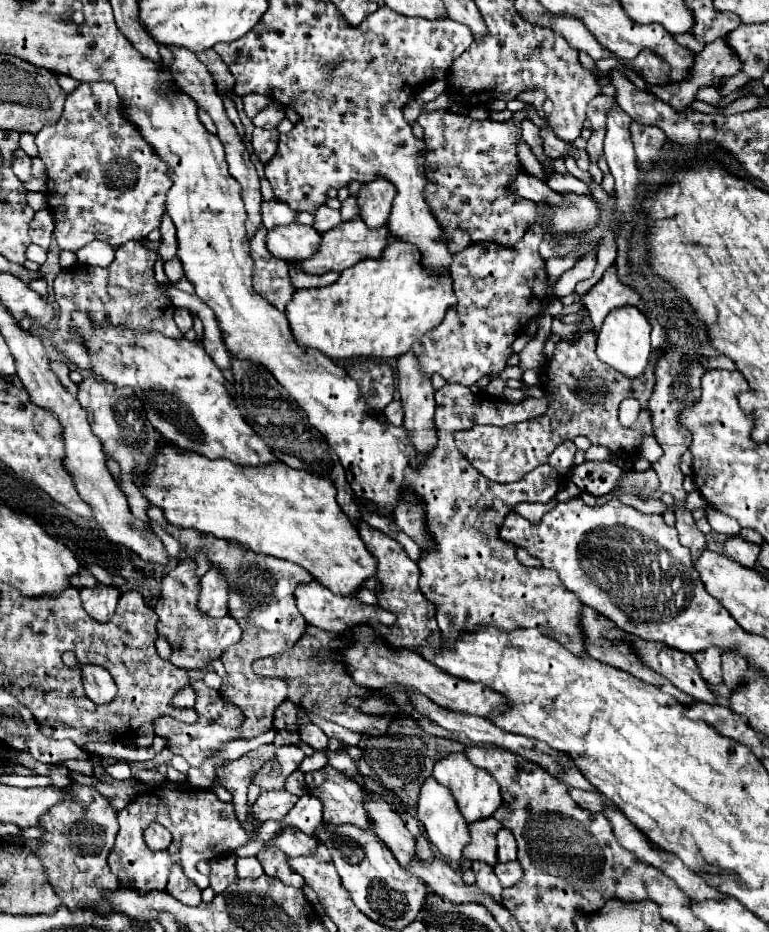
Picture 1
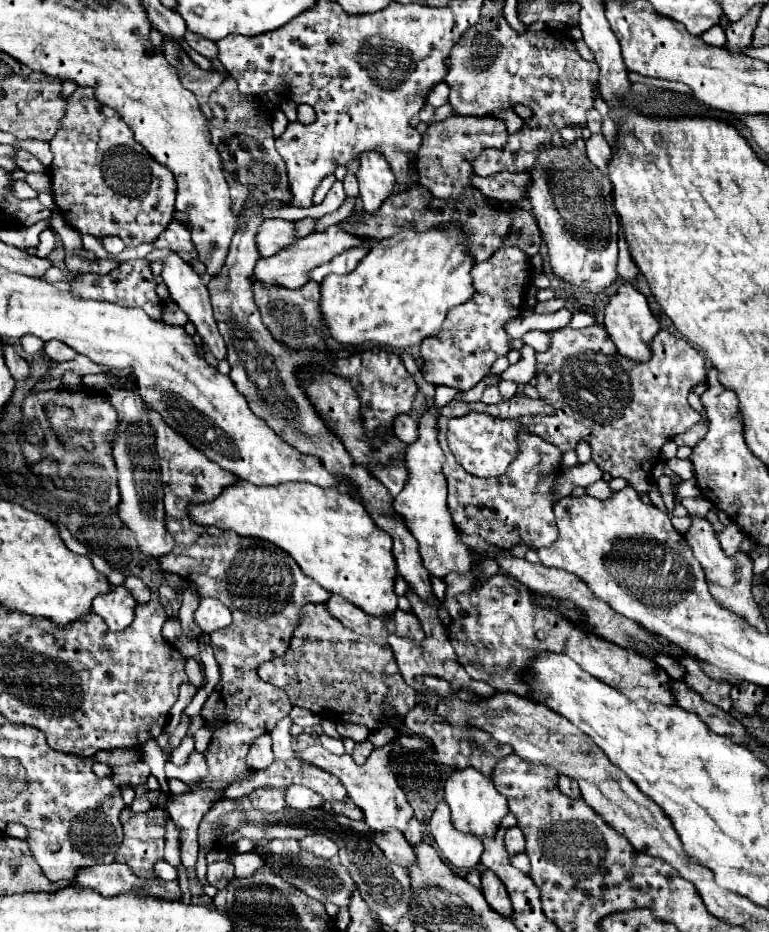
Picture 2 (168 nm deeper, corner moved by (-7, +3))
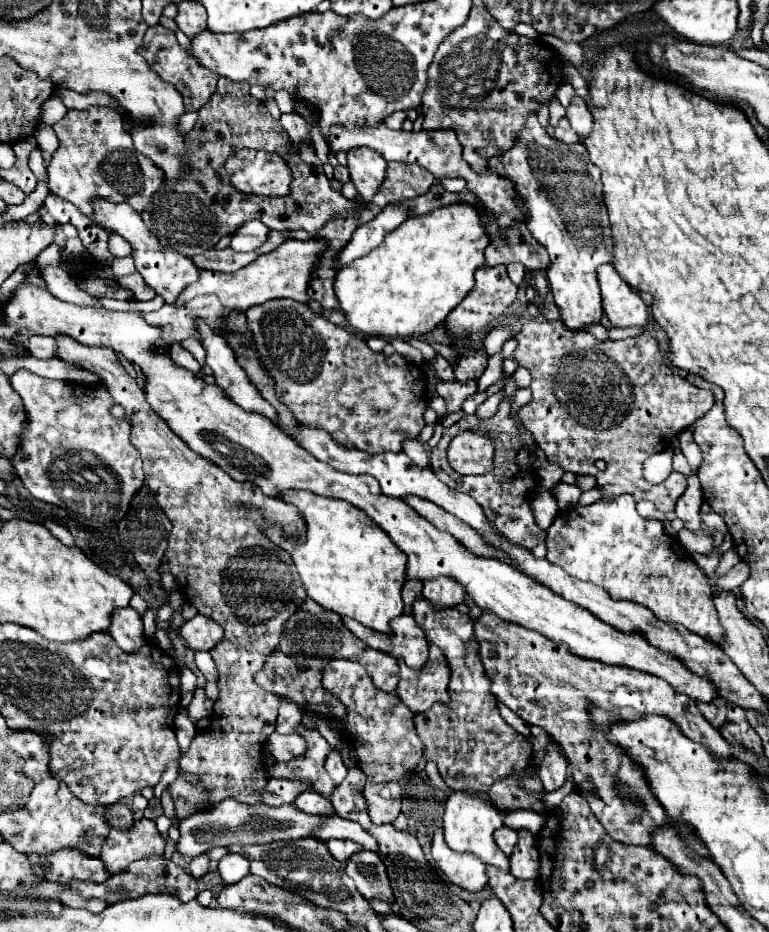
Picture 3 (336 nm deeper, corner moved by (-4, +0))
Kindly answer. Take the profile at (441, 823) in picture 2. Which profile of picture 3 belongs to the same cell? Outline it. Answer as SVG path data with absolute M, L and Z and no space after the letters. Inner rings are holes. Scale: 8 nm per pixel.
M437 829L433 835L433 859L437 863L437 869L449 883L459 885L469 893L479 893L487 887L489 879L485 865L473 859L473 855L457 855L455 851L449 851L447 843L443 841L441 829Z

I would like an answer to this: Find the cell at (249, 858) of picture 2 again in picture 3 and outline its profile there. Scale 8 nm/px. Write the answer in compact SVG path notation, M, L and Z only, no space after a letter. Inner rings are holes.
M227 853L219 861L219 877L223 879L225 885L233 885L239 879L243 879L249 873L249 861L241 855L231 855Z

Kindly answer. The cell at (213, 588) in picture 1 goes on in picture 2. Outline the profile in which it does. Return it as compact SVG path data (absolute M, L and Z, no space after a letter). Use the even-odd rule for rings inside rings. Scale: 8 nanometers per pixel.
M210 596L202 598L194 618L196 618L196 624L202 628L202 632L206 632L206 634L210 634L214 630L222 630L232 624L230 610L218 598L210 598Z

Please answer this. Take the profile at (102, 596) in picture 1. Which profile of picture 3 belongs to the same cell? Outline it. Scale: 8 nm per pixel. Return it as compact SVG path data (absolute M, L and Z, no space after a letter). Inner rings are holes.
M131 607L127 609L117 609L111 619L109 635L115 639L115 643L125 651L125 653L135 653L145 645L145 635L143 635L143 621L139 613Z

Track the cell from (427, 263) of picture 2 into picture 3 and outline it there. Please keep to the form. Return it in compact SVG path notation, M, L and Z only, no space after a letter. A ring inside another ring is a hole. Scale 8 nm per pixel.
M453 203L427 215L409 217L403 227L391 231L369 255L359 257L351 265L343 267L335 277L335 295L341 303L341 311L347 315L349 325L357 333L379 335L383 339L407 339L421 337L445 321L445 317L475 287L473 273L485 263L483 251L491 239L477 211L479 209L475 205Z

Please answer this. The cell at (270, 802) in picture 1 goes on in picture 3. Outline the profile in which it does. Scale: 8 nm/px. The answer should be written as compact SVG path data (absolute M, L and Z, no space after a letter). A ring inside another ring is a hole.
M305 791L295 799L295 807L309 815L333 815L333 805L317 791Z

